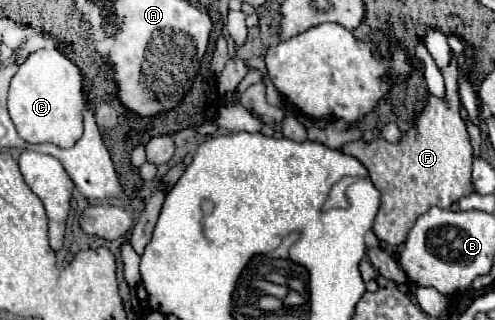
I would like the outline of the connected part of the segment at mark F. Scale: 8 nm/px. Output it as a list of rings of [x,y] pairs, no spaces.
[[[456,58],[450,66],[442,70],[446,80],[446,100],[428,96],[428,104],[416,120],[416,126],[402,136],[398,144],[386,140],[374,140],[366,144],[364,140],[348,142],[340,150],[354,156],[364,164],[376,190],[382,192],[382,204],[374,222],[374,234],[378,240],[392,248],[398,248],[412,228],[412,220],[424,214],[428,208],[450,208],[460,198],[474,192],[472,188],[472,146],[468,140],[466,124],[460,118],[460,94],[458,94],[458,74]]]

